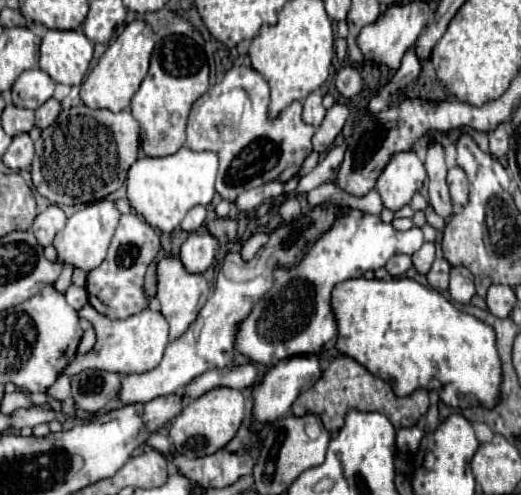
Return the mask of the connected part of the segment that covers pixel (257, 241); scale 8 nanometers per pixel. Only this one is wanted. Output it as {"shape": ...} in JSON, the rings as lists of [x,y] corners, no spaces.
{"shape":[[[264,232],[252,234],[252,236],[244,242],[244,246],[242,246],[242,250],[240,250],[242,258],[244,258],[244,260],[252,260],[254,254],[256,254],[266,242],[268,242],[268,234],[264,234]]]}

